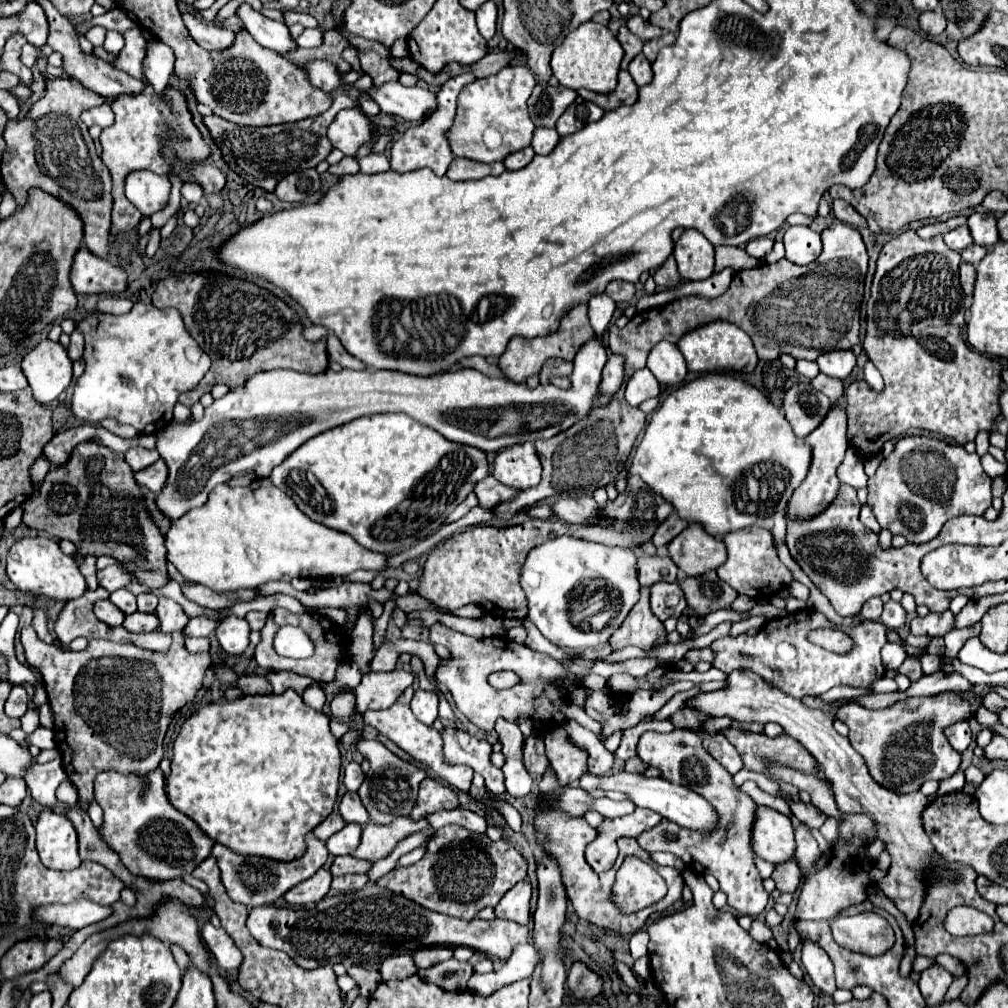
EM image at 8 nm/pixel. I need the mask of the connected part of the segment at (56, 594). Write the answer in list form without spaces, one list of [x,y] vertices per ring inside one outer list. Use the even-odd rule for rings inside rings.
[[[21,537],[9,549],[7,577],[19,591],[29,591],[37,597],[49,597],[55,601],[77,599],[87,591],[85,577],[81,575],[77,563],[59,549],[55,539],[47,539],[47,537]],[[49,577],[55,577],[55,579],[49,579]]]

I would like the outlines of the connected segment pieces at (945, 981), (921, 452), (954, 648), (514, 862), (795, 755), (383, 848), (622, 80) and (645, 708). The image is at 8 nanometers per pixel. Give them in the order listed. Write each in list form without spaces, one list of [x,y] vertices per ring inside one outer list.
[[[931,965],[929,969],[925,969],[921,973],[921,979],[919,979],[919,989],[925,997],[925,1001],[931,1005],[931,1007],[937,1007],[941,1001],[943,1001],[943,995],[945,991],[949,989],[953,977],[947,969],[943,969],[941,965]]]
[[[907,435],[901,437],[895,445],[895,451],[881,461],[877,473],[869,479],[869,497],[867,503],[873,507],[873,513],[881,527],[887,527],[893,535],[905,535],[911,543],[925,543],[937,537],[943,523],[957,515],[983,515],[991,505],[991,479],[981,475],[979,455],[969,455],[961,445],[949,445],[941,439],[931,439],[923,435]]]
[[[979,623],[967,629],[961,629],[957,633],[947,633],[945,639],[945,655],[947,657],[957,657],[957,651],[963,647],[963,643],[971,637],[971,635],[979,635]]]
[[[447,827],[447,829],[439,829],[435,833],[435,837],[431,839],[431,845],[421,861],[417,861],[411,867],[397,867],[395,870],[396,877],[393,877],[387,886],[389,891],[399,893],[429,911],[437,911],[437,913],[445,913],[445,915],[451,915],[451,917],[457,917],[463,921],[471,921],[475,917],[475,911],[489,907],[489,905],[495,907],[499,903],[499,899],[515,883],[525,879],[527,859],[507,841],[495,843],[487,835],[471,833],[471,831],[459,829],[459,827]]]
[[[723,729],[723,733],[731,741],[731,745],[739,751],[745,769],[751,769],[751,763],[759,763],[761,759],[775,759],[779,763],[791,765],[797,771],[827,781],[815,757],[811,757],[811,753],[803,745],[799,745],[799,741],[787,737],[785,733],[777,735],[775,739],[769,739],[763,733],[749,733],[743,729]]]
[[[399,817],[399,821],[395,821],[395,825],[371,825],[371,821],[363,827],[363,837],[361,837],[361,845],[355,849],[353,857],[363,859],[363,861],[379,861],[385,859],[387,855],[393,853],[393,849],[397,847],[399,841],[403,841],[405,837],[423,831],[429,827],[429,821],[409,821],[407,817]]]
[[[621,71],[619,73],[619,85],[615,91],[611,93],[595,93],[595,91],[587,91],[587,89],[579,89],[577,93],[587,99],[587,101],[593,101],[595,105],[599,105],[603,111],[611,111],[611,109],[617,109],[621,105],[633,105],[637,101],[637,91],[639,87],[633,83],[629,71]]]
[[[679,681],[673,685],[667,685],[665,689],[659,691],[635,691],[635,695],[631,695],[629,699],[629,713],[619,719],[619,717],[611,717],[603,723],[603,733],[605,737],[611,735],[615,729],[627,729],[633,725],[639,725],[647,715],[657,713],[675,693],[679,691],[689,691],[697,687],[699,691],[715,691],[721,689],[723,683],[721,681],[705,681],[705,683],[693,683],[693,681]]]

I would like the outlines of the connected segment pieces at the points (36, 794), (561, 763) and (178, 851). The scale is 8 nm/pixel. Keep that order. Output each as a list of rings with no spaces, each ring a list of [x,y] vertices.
[[[31,745],[29,751],[33,757],[33,765],[27,769],[24,780],[33,799],[37,803],[41,803],[43,807],[59,807],[63,811],[63,815],[67,815],[67,811],[71,811],[71,805],[67,803],[61,803],[57,799],[55,793],[59,783],[67,779],[67,774],[63,771],[63,765],[59,759],[51,761],[51,763],[45,763],[45,765],[39,765],[37,763],[37,756],[40,753],[40,749]]]
[[[553,729],[545,737],[545,753],[561,785],[577,781],[583,773],[587,773],[589,753],[579,749],[565,729]]]
[[[155,769],[153,773],[147,775],[145,795],[141,795],[141,789],[143,789],[141,777],[135,777],[135,775],[103,771],[95,777],[95,801],[103,809],[103,819],[105,819],[105,823],[101,827],[103,839],[109,843],[109,847],[113,851],[119,853],[121,861],[135,875],[143,875],[143,877],[151,877],[151,879],[175,879],[175,877],[189,875],[195,869],[195,865],[199,865],[211,853],[215,841],[211,837],[207,837],[191,817],[183,815],[167,801],[165,777],[163,777],[161,769]]]

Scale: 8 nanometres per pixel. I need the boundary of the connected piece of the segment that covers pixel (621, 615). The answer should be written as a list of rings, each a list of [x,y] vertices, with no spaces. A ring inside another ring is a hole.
[[[557,537],[543,543],[531,549],[521,569],[521,587],[529,601],[527,619],[537,625],[543,637],[561,649],[583,651],[599,647],[599,643],[605,645],[639,599],[641,585],[637,581],[635,565],[637,557],[631,549],[605,547],[571,537]],[[577,585],[583,587],[577,597],[587,597],[587,605],[593,603],[593,611],[573,613],[573,601],[569,597],[575,597],[573,589]],[[595,601],[599,601],[599,605],[595,605]],[[603,603],[607,605],[603,607]]]

